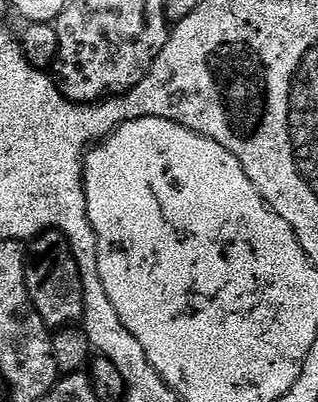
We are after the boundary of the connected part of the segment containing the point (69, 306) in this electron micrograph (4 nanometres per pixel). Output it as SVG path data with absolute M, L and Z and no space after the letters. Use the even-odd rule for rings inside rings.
M45 231L30 240L27 284L29 297L33 297L33 305L48 329L69 327L82 320L85 301L81 269L62 231Z

